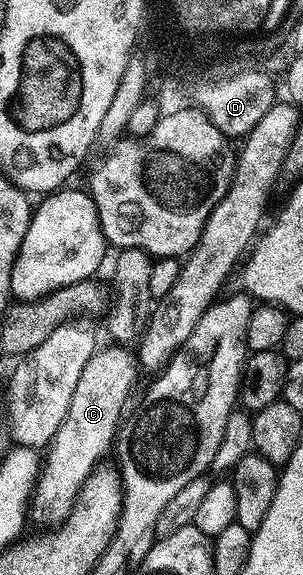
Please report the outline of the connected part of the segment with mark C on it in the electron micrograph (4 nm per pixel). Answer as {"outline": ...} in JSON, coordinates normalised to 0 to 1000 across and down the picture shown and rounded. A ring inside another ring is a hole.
{"outline":[[[330,603],[300,617],[294,630],[281,630],[281,643],[267,643],[267,657],[254,657],[241,694],[228,699],[228,720],[215,720],[215,734],[188,741],[188,755],[149,781],[149,798],[96,871],[99,910],[106,906],[122,917],[149,918],[135,922],[178,922],[218,904],[267,845],[323,816],[314,812],[327,798],[370,784],[409,729],[406,708],[446,668],[452,626],[436,614],[429,619],[413,612],[409,603],[363,603]]]}

